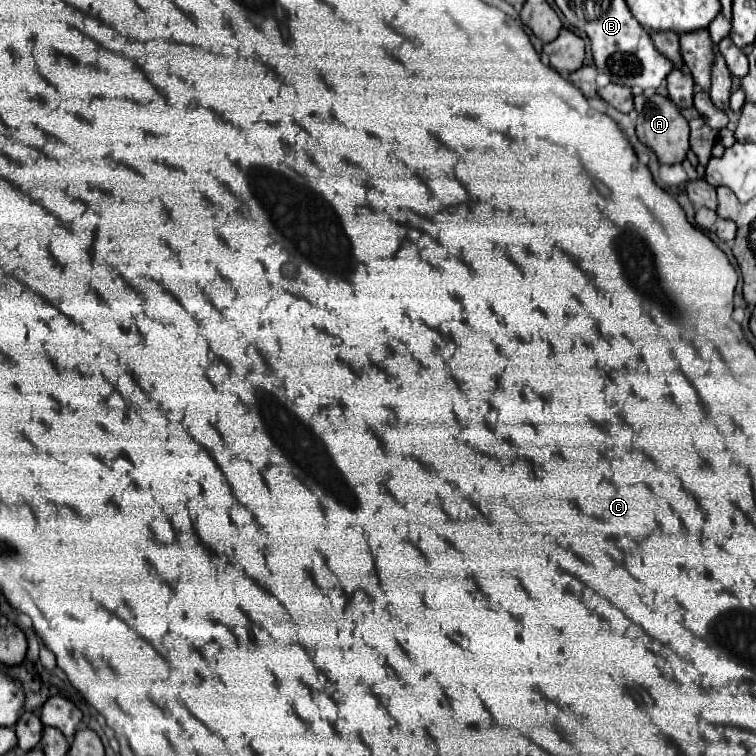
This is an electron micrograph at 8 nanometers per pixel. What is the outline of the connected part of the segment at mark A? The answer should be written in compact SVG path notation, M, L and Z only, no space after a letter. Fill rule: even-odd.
M638 95L634 97L634 105L638 111L638 119L636 119L636 135L638 139L650 147L660 163L682 163L686 157L686 151L690 149L688 145L688 121L680 115L680 111L676 109L676 105L662 95Z

